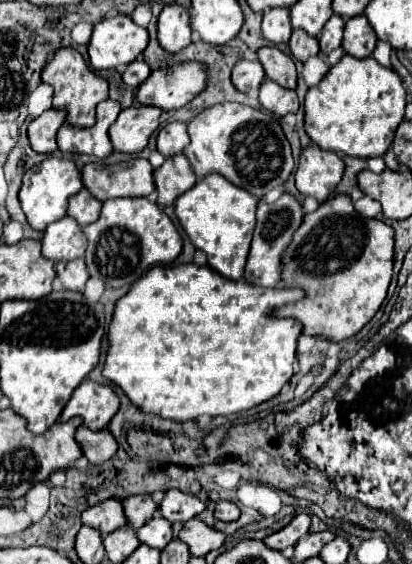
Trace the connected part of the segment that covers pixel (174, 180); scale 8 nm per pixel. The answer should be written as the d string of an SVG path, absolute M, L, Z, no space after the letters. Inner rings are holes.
M183 153L165 159L165 163L155 169L155 187L159 193L157 203L161 207L173 205L179 195L189 191L197 181L187 157Z

